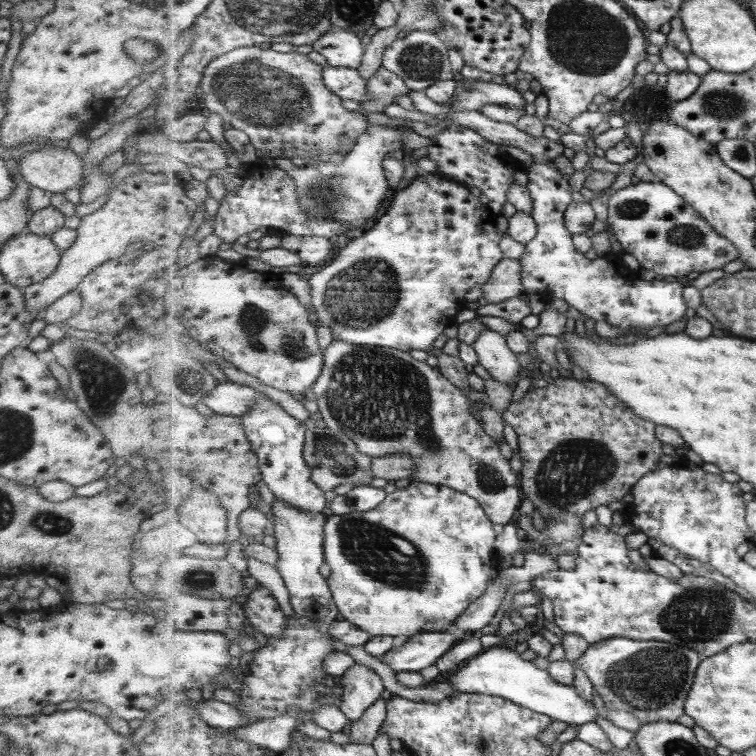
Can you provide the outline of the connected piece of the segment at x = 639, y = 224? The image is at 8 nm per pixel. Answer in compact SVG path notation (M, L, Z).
M641 181L618 190L610 199L608 221L624 252L636 257L641 268L654 270L659 278L683 281L690 272L720 270L742 257L734 241L714 229L693 204L666 183Z

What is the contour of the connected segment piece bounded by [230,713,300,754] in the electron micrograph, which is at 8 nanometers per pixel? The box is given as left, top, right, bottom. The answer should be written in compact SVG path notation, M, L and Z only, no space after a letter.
M288 713L270 720L254 721L230 731L240 741L282 754L290 748L292 734L298 726L300 726L300 719Z

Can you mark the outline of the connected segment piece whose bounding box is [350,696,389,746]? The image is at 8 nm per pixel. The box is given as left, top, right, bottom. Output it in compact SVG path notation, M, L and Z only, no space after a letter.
M389 696L378 700L364 714L363 718L352 722L351 742L354 744L368 744L372 746L374 740L380 736L380 730L386 724L389 715Z

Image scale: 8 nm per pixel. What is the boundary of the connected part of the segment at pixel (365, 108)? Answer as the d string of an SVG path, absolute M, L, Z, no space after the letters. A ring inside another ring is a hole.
M383 66L369 80L369 94L373 99L360 104L362 108L359 110L360 115L366 119L368 113L384 113L390 104L396 102L398 96L409 95L411 91L407 80Z

